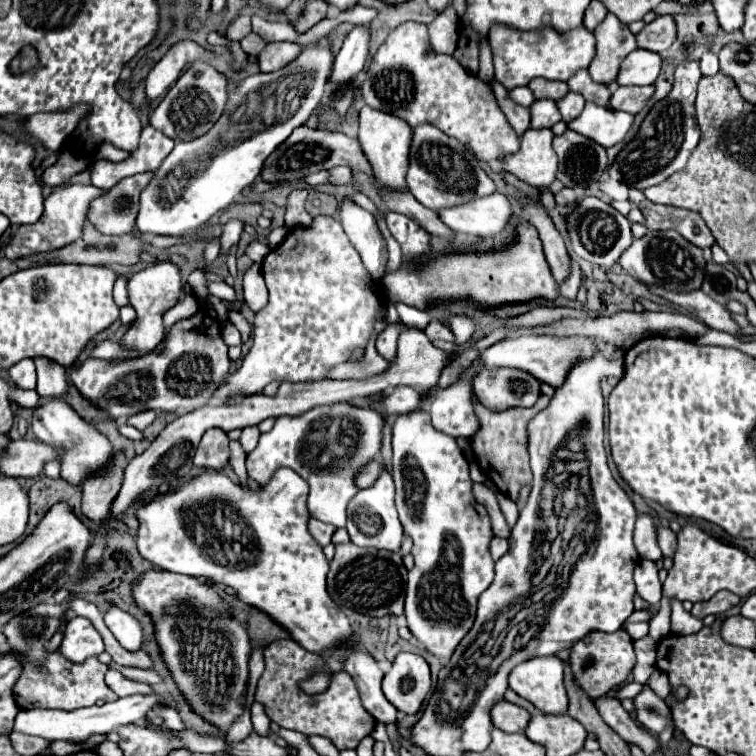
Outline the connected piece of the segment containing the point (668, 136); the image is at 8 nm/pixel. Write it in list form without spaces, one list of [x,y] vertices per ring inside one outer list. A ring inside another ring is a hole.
[[[685,61],[677,65],[671,93],[663,101],[655,103],[655,107],[641,123],[637,137],[631,143],[627,143],[623,151],[617,155],[615,163],[609,167],[611,179],[621,181],[635,189],[647,189],[665,181],[669,175],[681,171],[687,165],[687,159],[697,147],[701,137],[695,117],[695,93],[697,93],[697,81],[701,77],[703,75],[697,61]]]

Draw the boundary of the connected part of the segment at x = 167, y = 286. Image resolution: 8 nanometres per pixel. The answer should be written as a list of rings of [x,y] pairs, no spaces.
[[[161,261],[161,263],[155,263],[153,267],[147,267],[147,269],[135,273],[129,279],[129,303],[135,307],[137,319],[125,331],[125,335],[121,339],[123,347],[127,347],[131,351],[137,351],[141,355],[153,351],[163,341],[163,335],[165,335],[161,315],[179,301],[181,293],[183,293],[181,269],[171,261]]]

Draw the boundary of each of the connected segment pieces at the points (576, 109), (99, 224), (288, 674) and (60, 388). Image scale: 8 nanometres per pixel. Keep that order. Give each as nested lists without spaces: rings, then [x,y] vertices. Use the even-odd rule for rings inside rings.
[[[567,93],[561,101],[557,101],[557,107],[559,107],[565,123],[577,119],[581,115],[583,105],[585,105],[585,99],[579,93]]]
[[[141,173],[123,179],[103,197],[95,199],[89,209],[89,221],[105,235],[125,235],[135,227],[139,195],[153,179],[153,173]]]
[[[279,639],[267,645],[265,649],[265,671],[257,683],[255,701],[265,705],[265,713],[271,721],[275,721],[283,729],[301,731],[305,735],[321,735],[333,741],[333,745],[343,749],[357,749],[357,745],[373,733],[375,717],[365,711],[361,705],[361,697],[353,679],[345,673],[331,673],[331,683],[325,693],[307,695],[301,691],[299,681],[313,677],[317,671],[323,671],[325,663],[319,655],[305,651],[293,639]]]
[[[35,357],[37,365],[37,393],[41,397],[61,397],[69,391],[69,375],[63,365],[49,361],[47,357]]]

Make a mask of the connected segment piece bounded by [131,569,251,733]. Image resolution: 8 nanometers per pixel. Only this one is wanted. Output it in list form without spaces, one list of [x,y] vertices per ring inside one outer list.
[[[149,569],[133,581],[131,595],[137,607],[151,617],[161,659],[191,709],[227,733],[245,713],[251,645],[247,629],[235,621],[233,607],[219,597],[213,585],[209,579]]]

